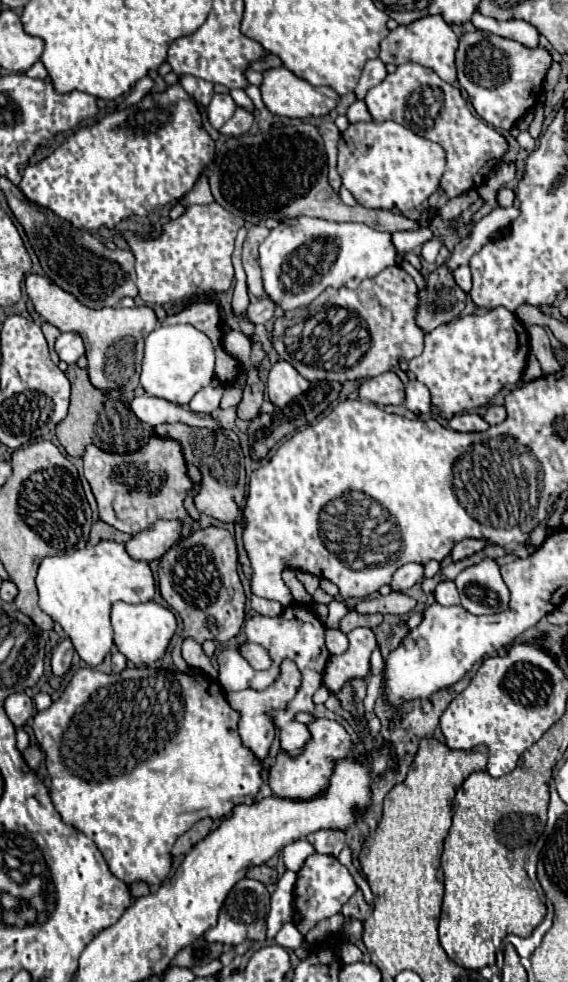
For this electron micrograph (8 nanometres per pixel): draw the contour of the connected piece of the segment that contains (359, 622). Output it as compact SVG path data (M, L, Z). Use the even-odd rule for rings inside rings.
M348 611L348 615L342 619L342 631L348 633L356 627L378 627L382 623L382 615L362 615L358 611Z

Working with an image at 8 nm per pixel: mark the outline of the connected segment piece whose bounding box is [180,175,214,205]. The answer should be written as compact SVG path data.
M200 175L200 179L194 183L194 187L180 199L182 205L206 205L206 203L212 203L212 201L214 199L212 199L206 175Z

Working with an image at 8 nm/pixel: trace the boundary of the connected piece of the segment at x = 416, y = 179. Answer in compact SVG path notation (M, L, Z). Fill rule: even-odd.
M396 121L352 123L338 143L338 175L354 199L368 209L410 211L440 187L446 169L444 149Z

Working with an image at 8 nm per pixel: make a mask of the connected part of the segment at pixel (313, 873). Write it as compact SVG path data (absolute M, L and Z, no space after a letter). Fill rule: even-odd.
M312 853L304 867L298 871L298 879L296 879L296 887L294 887L294 925L296 929L306 937L306 933L310 929L314 929L322 919L328 919L330 915L338 913L342 909L342 905L358 891L356 881L352 879L350 871L336 859L330 855L320 855L320 853Z

